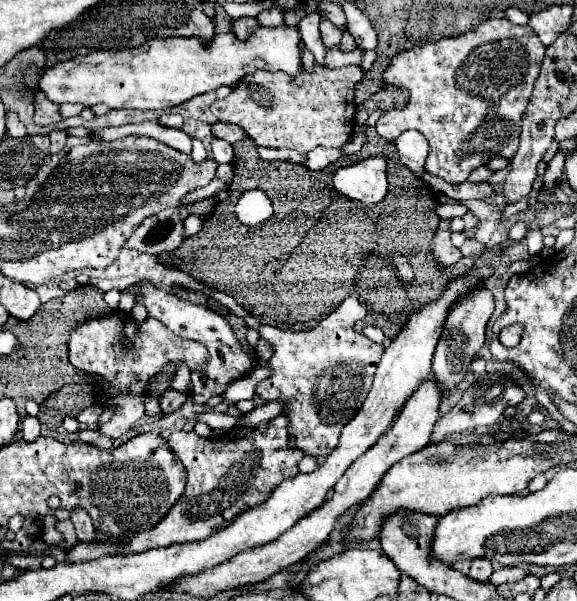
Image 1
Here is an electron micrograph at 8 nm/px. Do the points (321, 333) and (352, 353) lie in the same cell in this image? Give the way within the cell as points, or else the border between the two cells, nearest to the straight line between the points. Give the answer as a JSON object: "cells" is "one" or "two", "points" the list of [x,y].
{"cells":"one","points":[[341,349]]}

